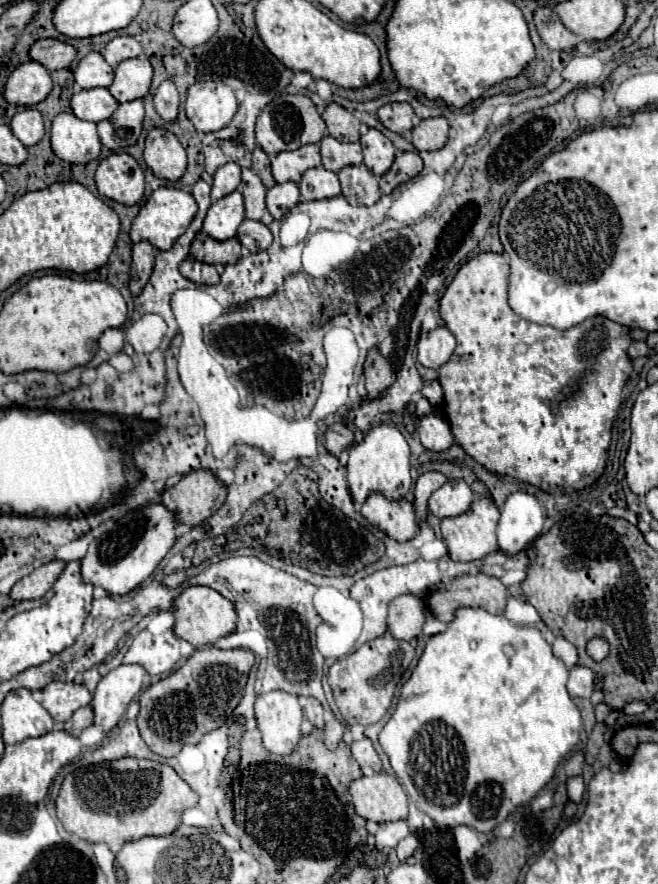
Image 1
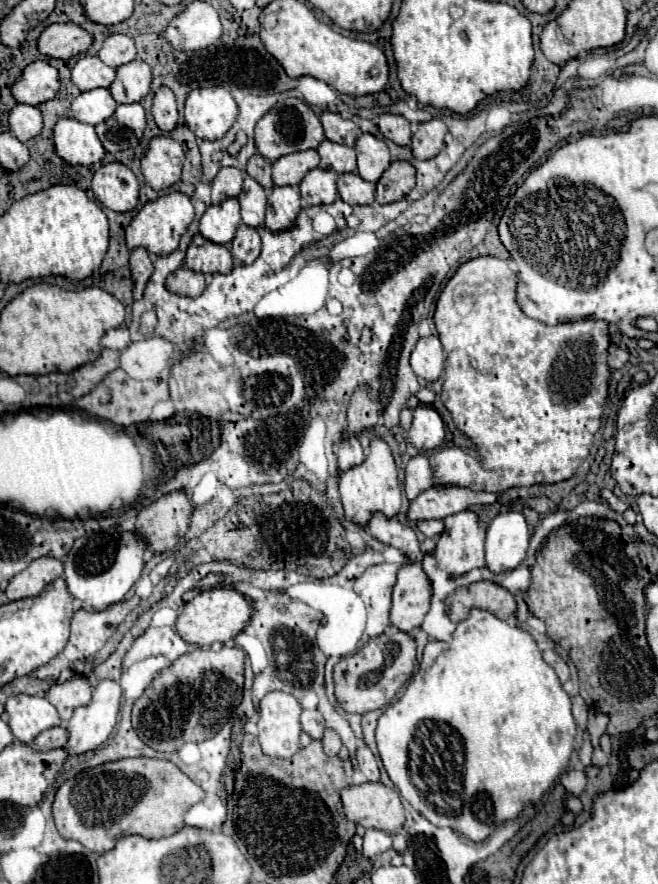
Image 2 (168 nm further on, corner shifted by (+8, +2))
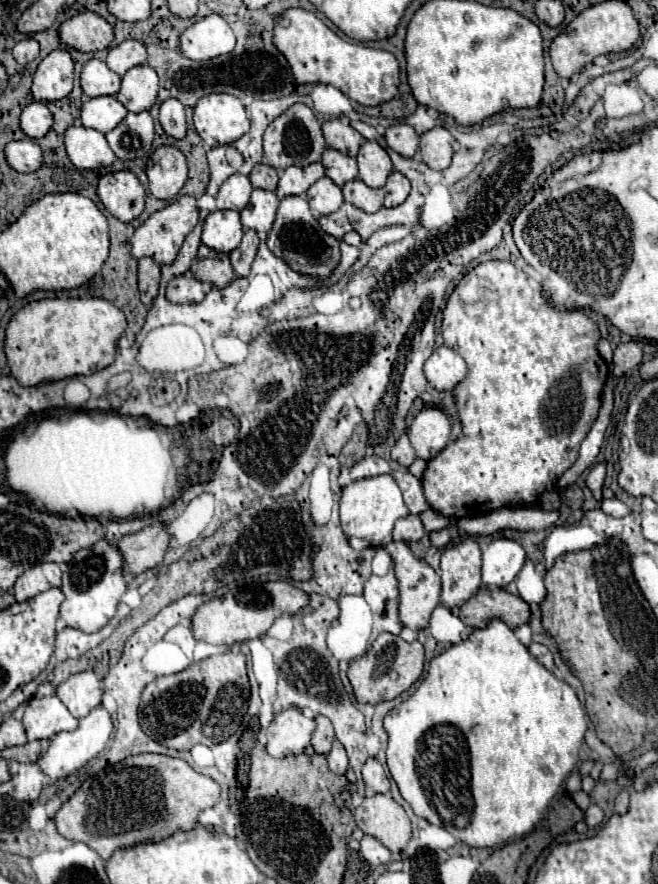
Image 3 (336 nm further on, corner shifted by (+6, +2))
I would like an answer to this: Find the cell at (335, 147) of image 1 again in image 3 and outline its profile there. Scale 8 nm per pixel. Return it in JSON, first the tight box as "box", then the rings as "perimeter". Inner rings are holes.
{"box":[322,148,358,186],"perimeter":[[[326,148],[324,154],[322,154],[322,166],[326,170],[326,176],[338,186],[344,186],[346,182],[358,178],[356,160],[348,154],[338,152],[338,150]]]}

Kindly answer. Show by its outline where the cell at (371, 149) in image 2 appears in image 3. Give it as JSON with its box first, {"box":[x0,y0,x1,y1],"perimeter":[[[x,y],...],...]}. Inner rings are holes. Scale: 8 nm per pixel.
{"box":[358,142,392,188],"perimeter":[[[364,142],[358,152],[360,180],[370,188],[382,188],[392,172],[392,162],[388,152],[378,142]]]}

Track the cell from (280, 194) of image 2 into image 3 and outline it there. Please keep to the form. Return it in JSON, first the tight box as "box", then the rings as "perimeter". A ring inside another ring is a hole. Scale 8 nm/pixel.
{"box":[268,196,340,280],"perimeter":[[[286,196],[280,200],[276,222],[268,234],[268,250],[282,258],[294,272],[316,276],[318,280],[326,280],[340,264],[340,248],[334,236],[326,236],[320,228],[318,220],[312,216],[310,206],[304,196]]]}

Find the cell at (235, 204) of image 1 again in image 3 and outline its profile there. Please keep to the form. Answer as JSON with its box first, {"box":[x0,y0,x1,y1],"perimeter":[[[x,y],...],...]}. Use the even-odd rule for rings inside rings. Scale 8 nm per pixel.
{"box":[202,210,242,254],"perimeter":[[[218,210],[208,214],[204,222],[202,242],[218,250],[222,254],[230,254],[242,240],[242,224],[240,224],[240,212],[236,210]]]}

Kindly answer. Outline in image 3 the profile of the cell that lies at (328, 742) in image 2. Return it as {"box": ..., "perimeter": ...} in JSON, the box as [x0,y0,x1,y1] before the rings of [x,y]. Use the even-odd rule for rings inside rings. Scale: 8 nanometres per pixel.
{"box":[326,742,348,776],"perimeter":[[[334,742],[332,750],[330,750],[330,754],[326,758],[328,758],[328,766],[330,766],[330,770],[334,774],[338,774],[338,776],[346,774],[346,770],[348,770],[348,756],[346,756],[346,750],[344,750],[344,746],[340,742]]]}

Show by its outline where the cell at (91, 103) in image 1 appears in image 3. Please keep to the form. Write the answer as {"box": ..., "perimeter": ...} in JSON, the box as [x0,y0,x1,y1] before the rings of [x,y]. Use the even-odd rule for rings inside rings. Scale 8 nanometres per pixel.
{"box":[82,96,128,134],"perimeter":[[[100,96],[100,98],[90,98],[82,106],[82,124],[86,128],[98,130],[102,134],[114,130],[122,118],[126,118],[128,110],[114,98],[114,96]]]}

